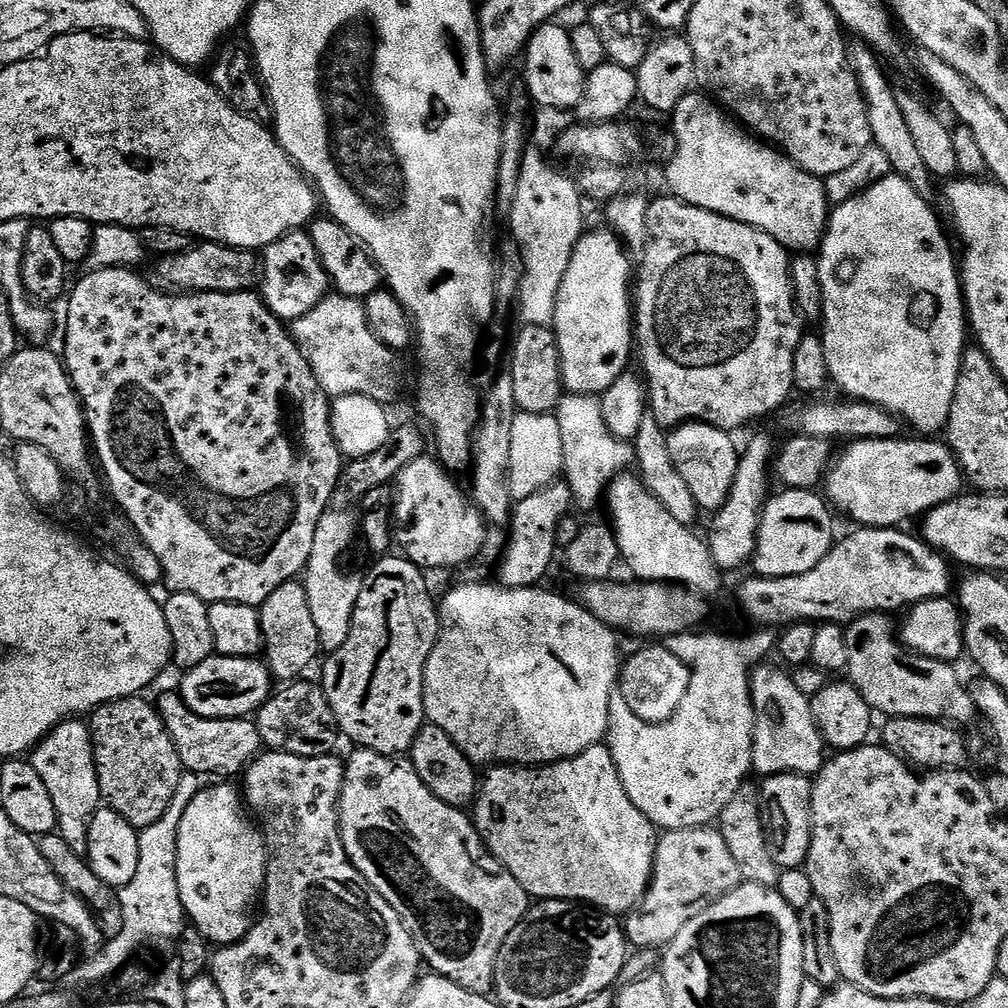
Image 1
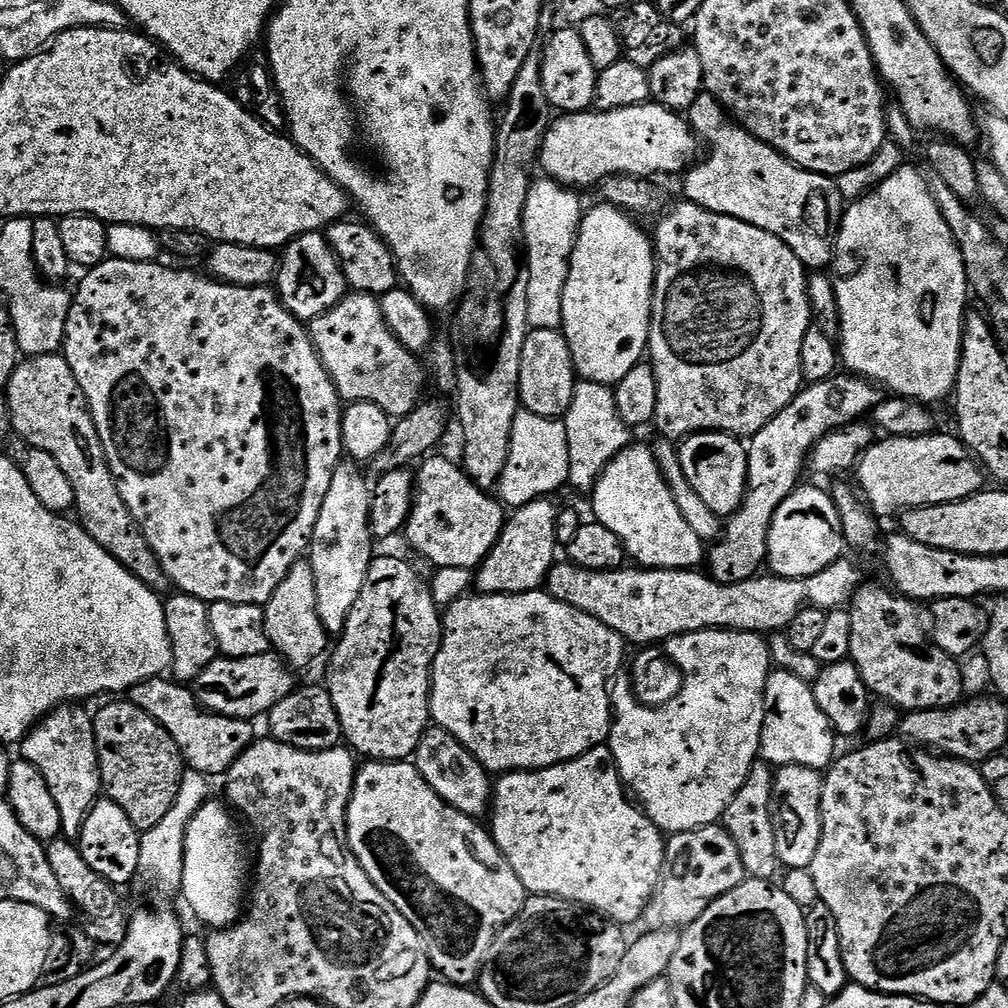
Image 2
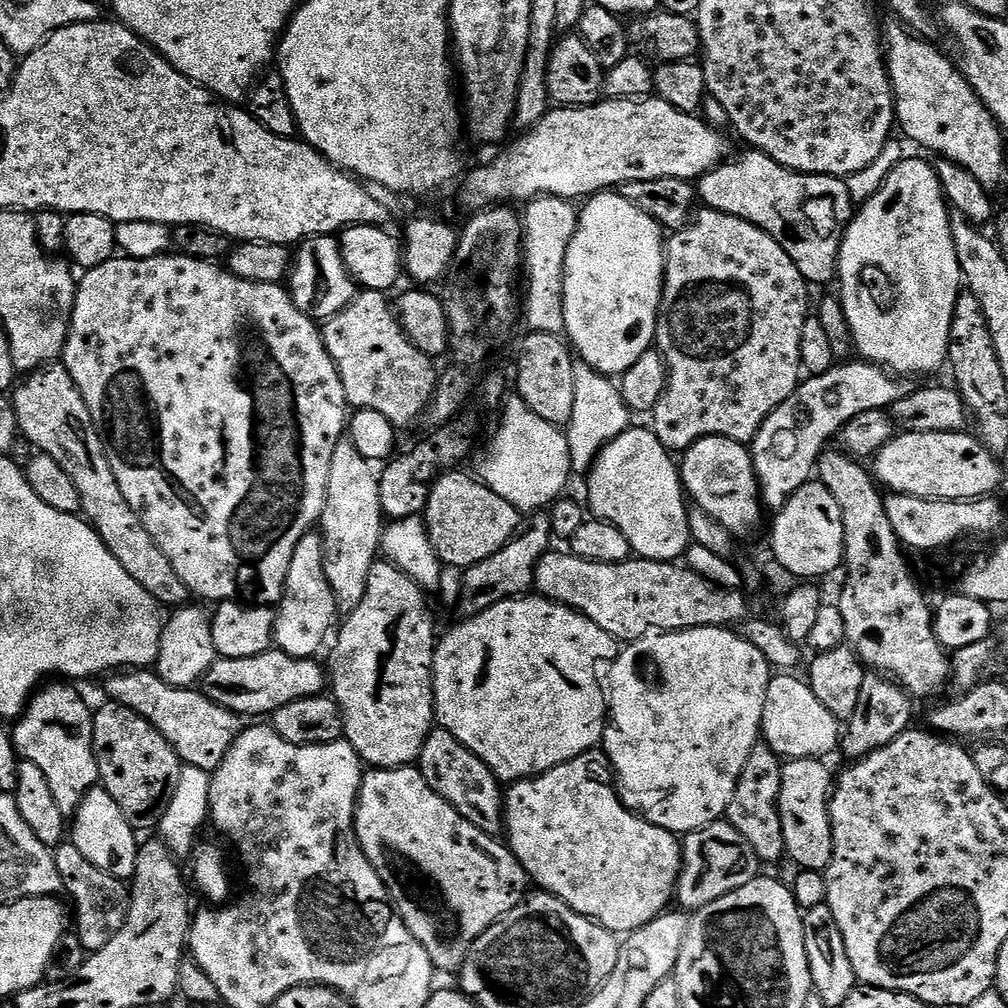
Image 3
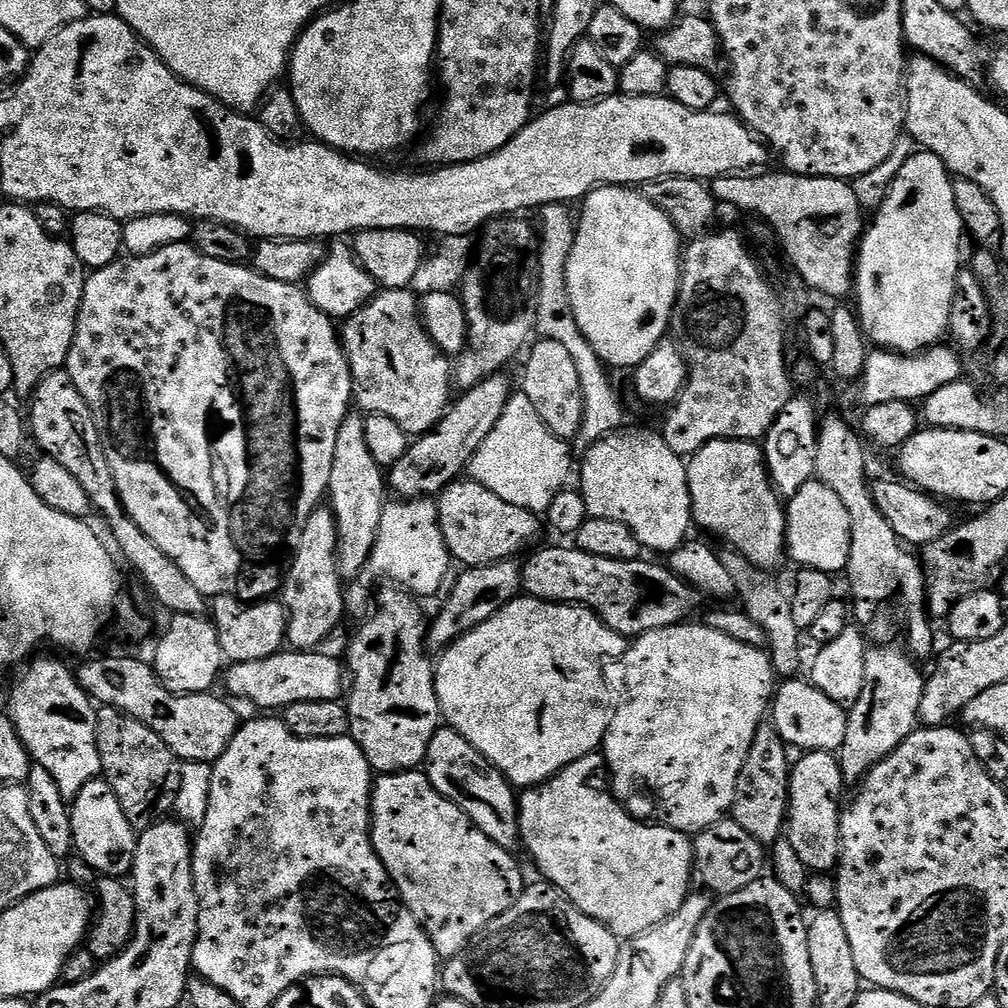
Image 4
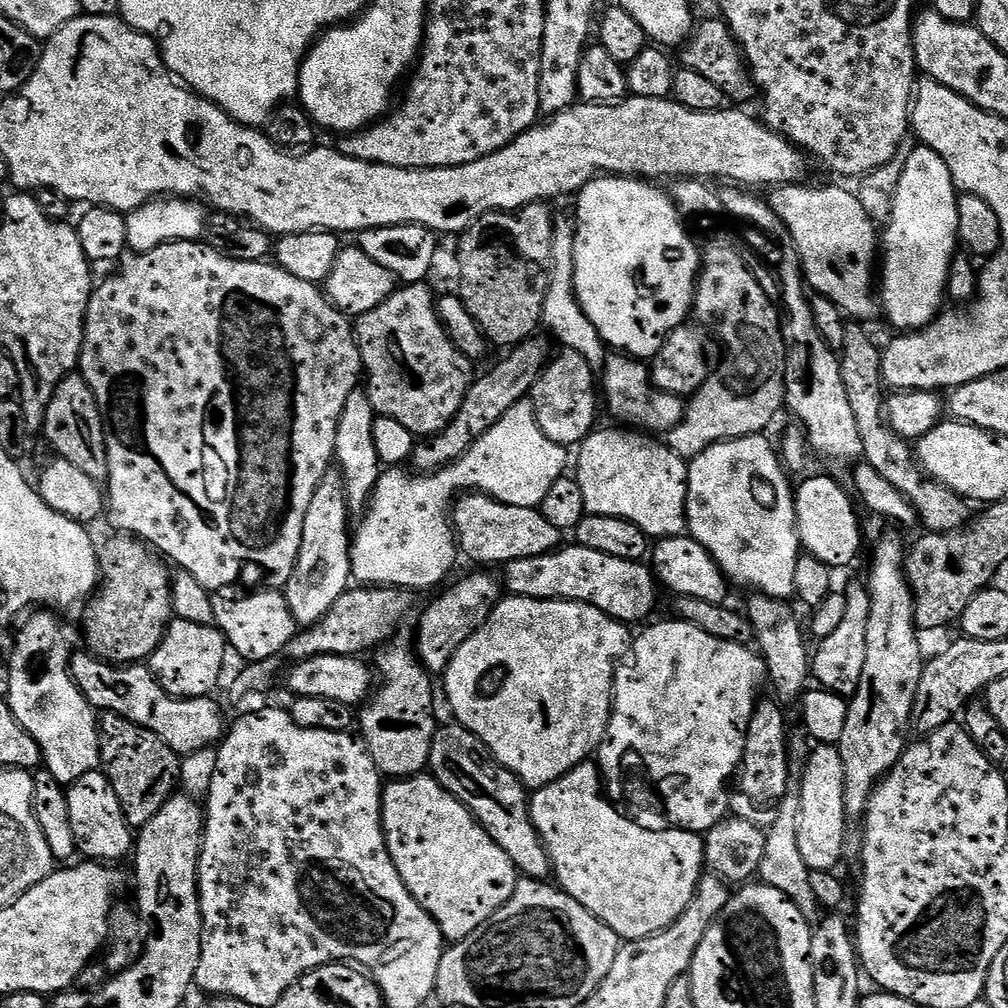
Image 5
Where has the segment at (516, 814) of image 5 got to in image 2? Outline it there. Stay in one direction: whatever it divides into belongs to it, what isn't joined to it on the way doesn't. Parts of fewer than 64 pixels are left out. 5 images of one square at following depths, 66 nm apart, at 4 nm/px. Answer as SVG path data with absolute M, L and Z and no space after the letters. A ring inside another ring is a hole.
M429 727L420 739L420 745L416 747L414 763L434 794L454 806L454 810L473 818L483 817L483 812L485 815L489 811L494 784L488 769L481 766L478 758L474 758L474 754L470 754L470 750L466 750L466 746L462 746L462 742L458 742L458 738L454 738L446 730Z

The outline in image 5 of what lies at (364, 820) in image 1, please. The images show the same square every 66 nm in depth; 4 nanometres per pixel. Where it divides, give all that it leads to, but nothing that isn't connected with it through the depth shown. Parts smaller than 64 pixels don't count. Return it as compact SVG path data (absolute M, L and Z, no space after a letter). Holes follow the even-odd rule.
M431 774L396 778L384 788L382 814L388 853L410 894L438 922L445 941L465 940L478 930L511 898L516 889L518 869L506 850L486 834L469 810L454 794L447 792Z

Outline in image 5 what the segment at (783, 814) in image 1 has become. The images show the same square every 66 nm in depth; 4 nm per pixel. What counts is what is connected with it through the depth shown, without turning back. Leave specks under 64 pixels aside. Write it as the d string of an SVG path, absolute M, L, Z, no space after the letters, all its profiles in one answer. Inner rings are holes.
M817 743L804 761L804 775L800 777L800 821L798 822L798 850L813 872L831 872L844 856L844 835L850 831L846 818L842 754L835 744Z

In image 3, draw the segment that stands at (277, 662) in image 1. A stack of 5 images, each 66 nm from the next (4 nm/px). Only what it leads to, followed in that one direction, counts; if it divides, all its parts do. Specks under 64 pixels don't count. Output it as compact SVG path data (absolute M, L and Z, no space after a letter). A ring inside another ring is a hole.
M319 531L306 533L302 542L294 546L294 558L290 558L290 570L284 579L284 591L278 596L279 604L280 609L277 607L274 612L276 621L272 631L275 647L296 660L313 659L317 655L315 652L323 646L324 639L333 635L338 611L336 597L333 596L326 578L324 539Z

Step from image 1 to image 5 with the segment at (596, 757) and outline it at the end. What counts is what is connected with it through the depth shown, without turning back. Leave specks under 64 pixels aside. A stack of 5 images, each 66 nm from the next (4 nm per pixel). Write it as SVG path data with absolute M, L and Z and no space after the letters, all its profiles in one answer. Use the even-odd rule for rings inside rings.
M585 762L574 766L574 770L570 770L565 776L558 778L552 784L548 784L545 788L535 789L530 796L528 812L532 815L532 825L536 827L540 841L542 841L544 849L548 852L550 868L554 876L557 876L555 879L558 881L559 887L563 888L566 894L570 894L570 898L574 898L582 906L586 906L586 910L590 910L590 914L594 914L594 918L598 918L606 926L610 926L610 930L614 930L614 934L619 936L621 941L641 940L666 931L684 913L686 906L690 906L690 902L695 900L696 888L700 885L700 877L705 875L706 872L704 836L699 832L688 832L684 828L646 830L635 824L633 820L625 818L602 791L602 777L599 767L595 763Z

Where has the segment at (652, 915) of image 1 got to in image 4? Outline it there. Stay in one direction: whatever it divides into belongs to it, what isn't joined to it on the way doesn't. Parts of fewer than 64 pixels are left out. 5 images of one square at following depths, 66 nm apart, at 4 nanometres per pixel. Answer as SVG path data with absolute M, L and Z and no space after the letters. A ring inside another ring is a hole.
M730 818L719 820L714 826L703 828L695 833L692 840L692 870L697 885L703 886L709 893L716 892L717 897L728 896L731 892L742 890L766 872L766 848L759 844L738 822Z

